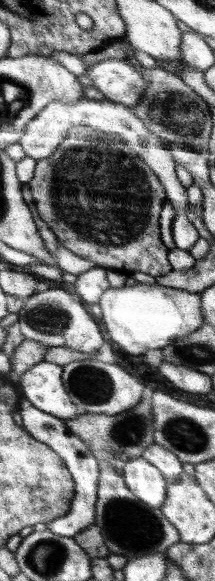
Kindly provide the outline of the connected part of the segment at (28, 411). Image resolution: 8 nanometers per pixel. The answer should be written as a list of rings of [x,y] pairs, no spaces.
[[[25,399],[19,402],[19,413],[22,416],[24,430],[44,444],[47,444],[56,454],[62,458],[63,464],[68,468],[73,481],[76,482],[76,496],[72,500],[70,510],[60,518],[47,522],[47,528],[54,534],[73,538],[81,530],[86,530],[91,524],[95,524],[95,504],[97,501],[97,484],[99,481],[99,464],[90,451],[86,442],[67,427],[64,419],[56,418],[47,412],[38,410]]]

